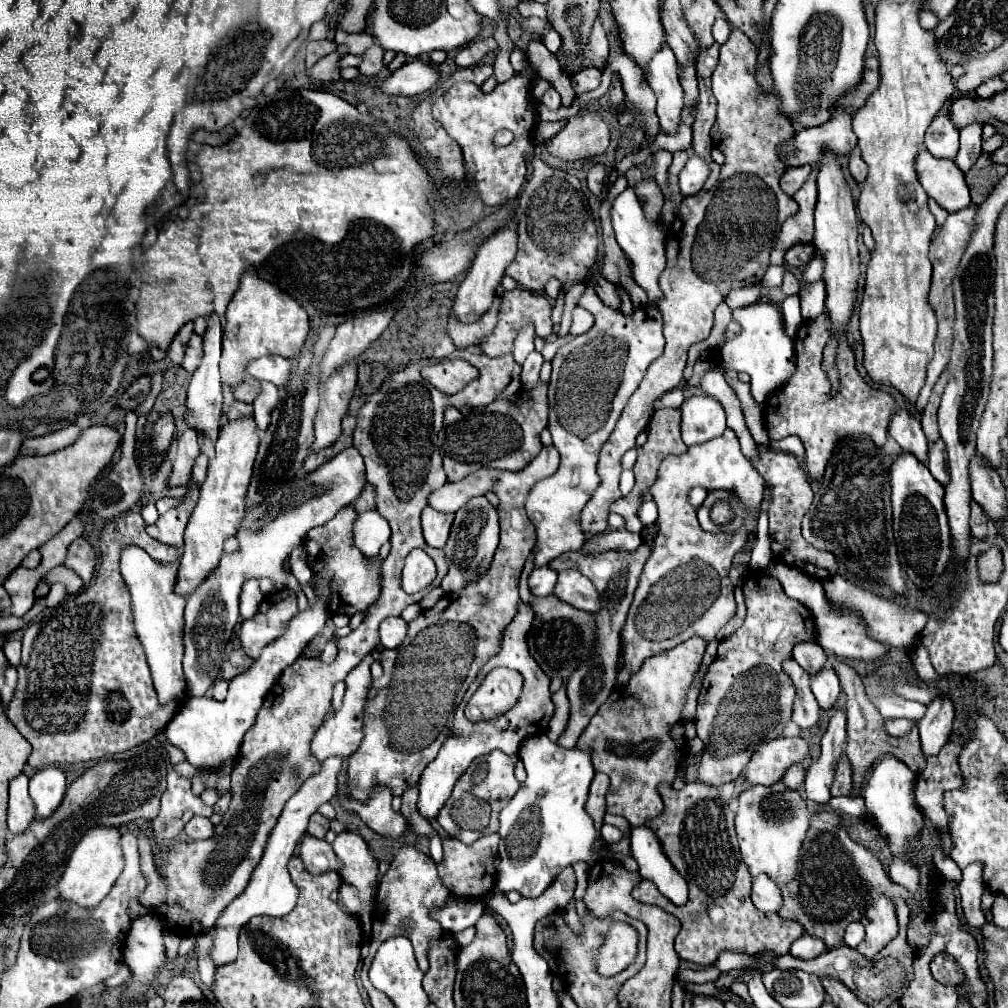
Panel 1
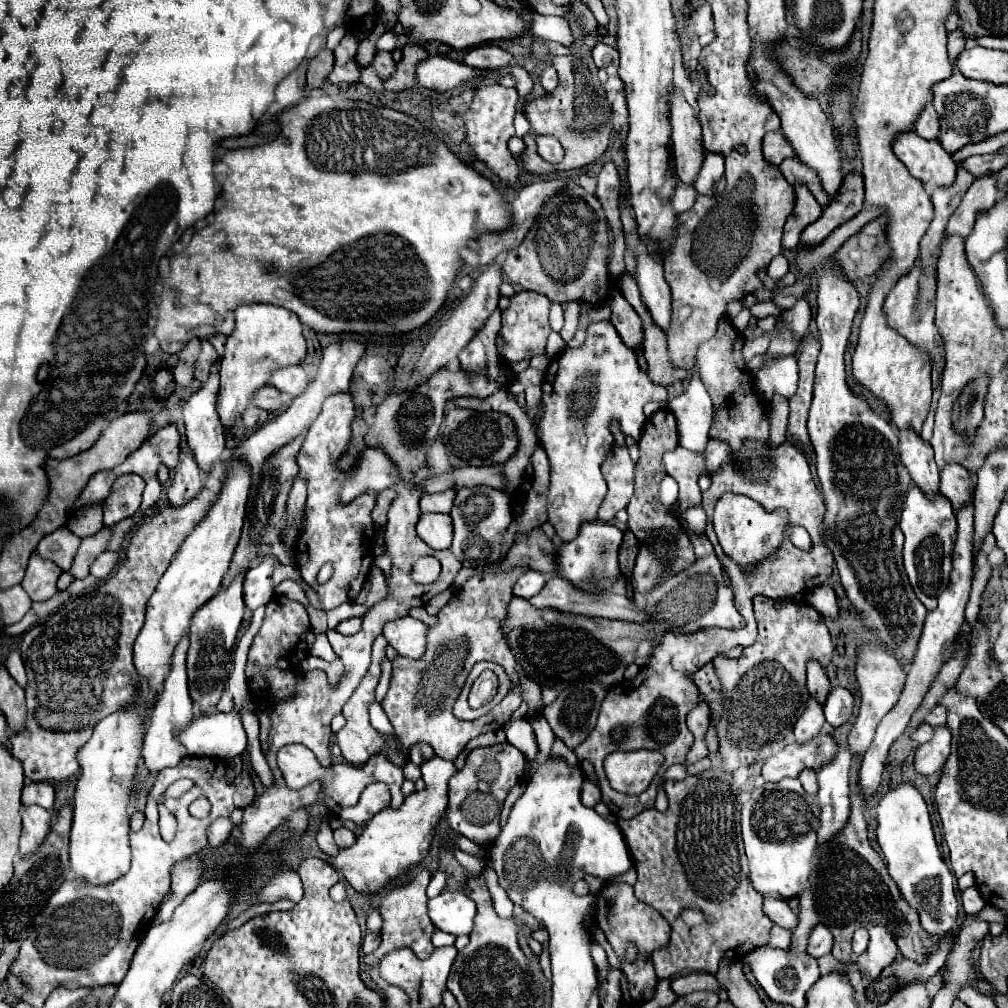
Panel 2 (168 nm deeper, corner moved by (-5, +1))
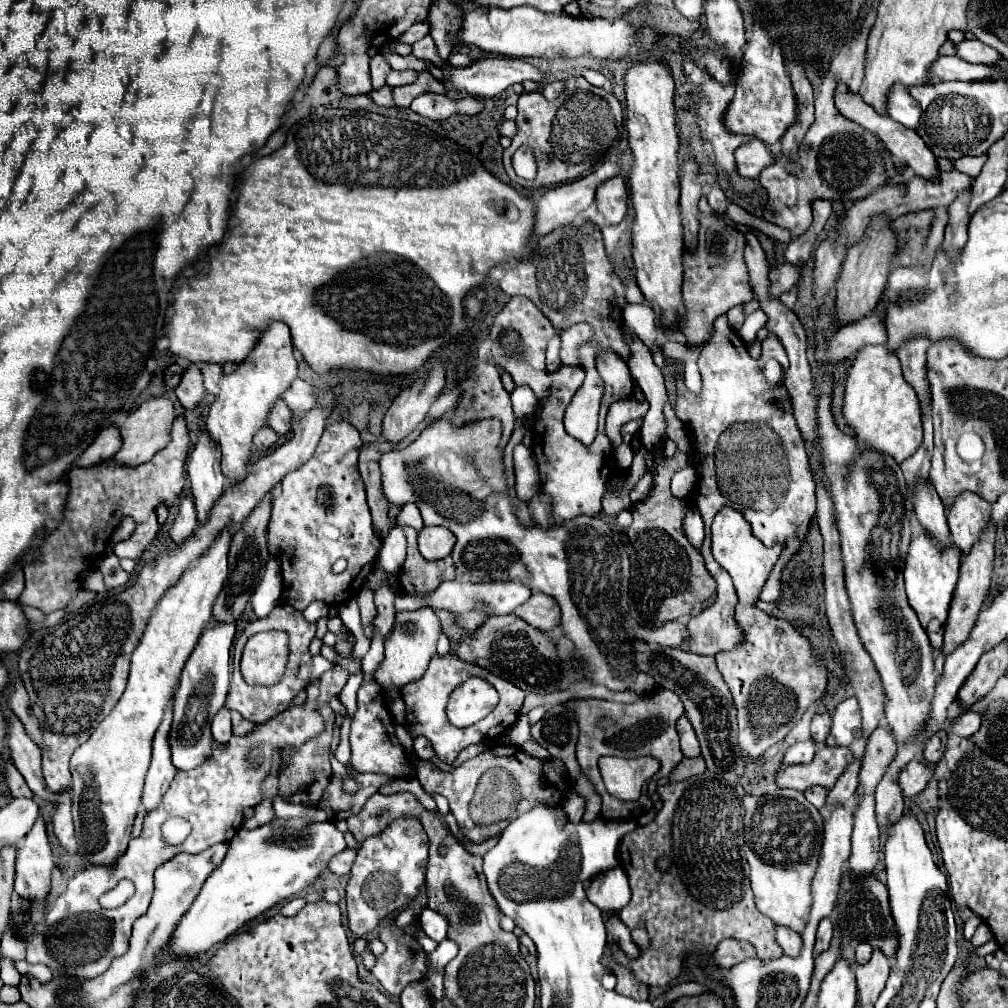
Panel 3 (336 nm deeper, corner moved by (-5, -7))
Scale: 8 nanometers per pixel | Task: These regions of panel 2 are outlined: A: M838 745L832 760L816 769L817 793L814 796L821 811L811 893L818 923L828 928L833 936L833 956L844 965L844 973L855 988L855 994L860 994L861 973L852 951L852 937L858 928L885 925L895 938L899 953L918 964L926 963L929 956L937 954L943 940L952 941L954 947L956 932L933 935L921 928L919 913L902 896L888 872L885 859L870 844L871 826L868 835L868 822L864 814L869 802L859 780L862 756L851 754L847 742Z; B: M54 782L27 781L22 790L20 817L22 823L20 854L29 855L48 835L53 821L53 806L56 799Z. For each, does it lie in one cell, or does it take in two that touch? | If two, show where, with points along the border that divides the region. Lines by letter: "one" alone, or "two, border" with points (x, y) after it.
A: two, border (854, 756), (850, 762), (848, 773), (850, 804), (847, 819), (837, 832), (819, 845)
B: two, border (23, 805), (35, 803), (52, 812)

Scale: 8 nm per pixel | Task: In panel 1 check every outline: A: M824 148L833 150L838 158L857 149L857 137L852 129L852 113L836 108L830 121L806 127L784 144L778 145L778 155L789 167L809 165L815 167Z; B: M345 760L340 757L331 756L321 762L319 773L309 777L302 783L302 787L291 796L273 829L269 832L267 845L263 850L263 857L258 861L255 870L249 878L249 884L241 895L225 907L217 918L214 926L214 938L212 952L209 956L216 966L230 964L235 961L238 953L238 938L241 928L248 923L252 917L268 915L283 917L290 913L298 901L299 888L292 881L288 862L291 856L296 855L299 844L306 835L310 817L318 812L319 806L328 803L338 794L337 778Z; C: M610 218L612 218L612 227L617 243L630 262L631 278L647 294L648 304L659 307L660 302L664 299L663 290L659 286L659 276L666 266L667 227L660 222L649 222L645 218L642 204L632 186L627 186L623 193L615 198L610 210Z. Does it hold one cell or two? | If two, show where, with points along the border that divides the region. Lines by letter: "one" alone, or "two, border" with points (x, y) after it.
A: one
B: one
C: one

